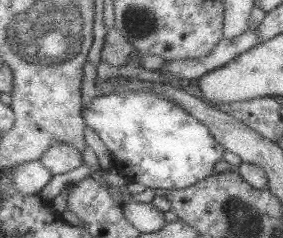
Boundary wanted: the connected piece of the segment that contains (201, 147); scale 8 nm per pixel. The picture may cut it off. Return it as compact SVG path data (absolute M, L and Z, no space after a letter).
M154 90L125 94L113 92L108 95L97 94L90 104L82 108L82 117L85 119L86 128L91 128L99 134L111 151L116 162L114 167L120 174L129 182L139 182L146 188L165 188L170 191L190 187L206 176L213 175L215 173L213 166L223 160L223 154L227 152L209 132L207 125L185 112L185 109L173 100L158 96Z

